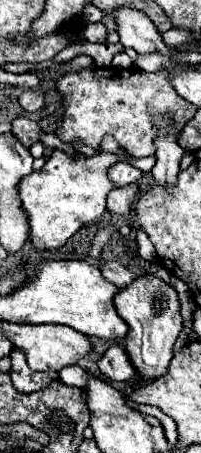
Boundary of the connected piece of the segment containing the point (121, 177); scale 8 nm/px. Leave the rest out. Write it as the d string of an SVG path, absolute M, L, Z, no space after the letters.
M118 161L112 169L110 169L110 179L118 185L118 187L124 187L124 185L130 185L130 183L136 183L142 179L142 171L130 163L124 163L124 161Z

